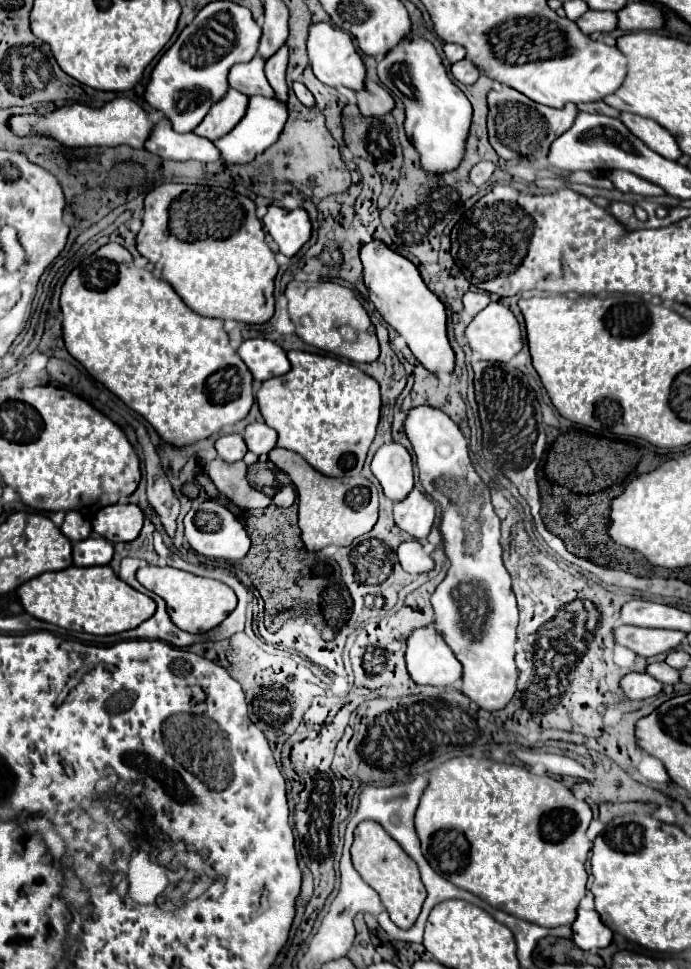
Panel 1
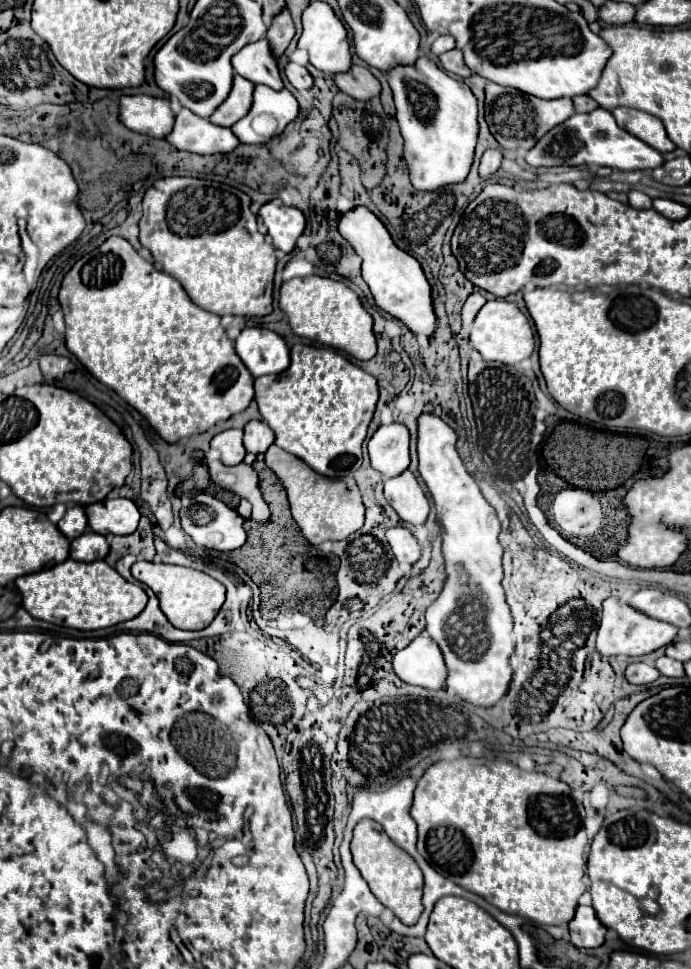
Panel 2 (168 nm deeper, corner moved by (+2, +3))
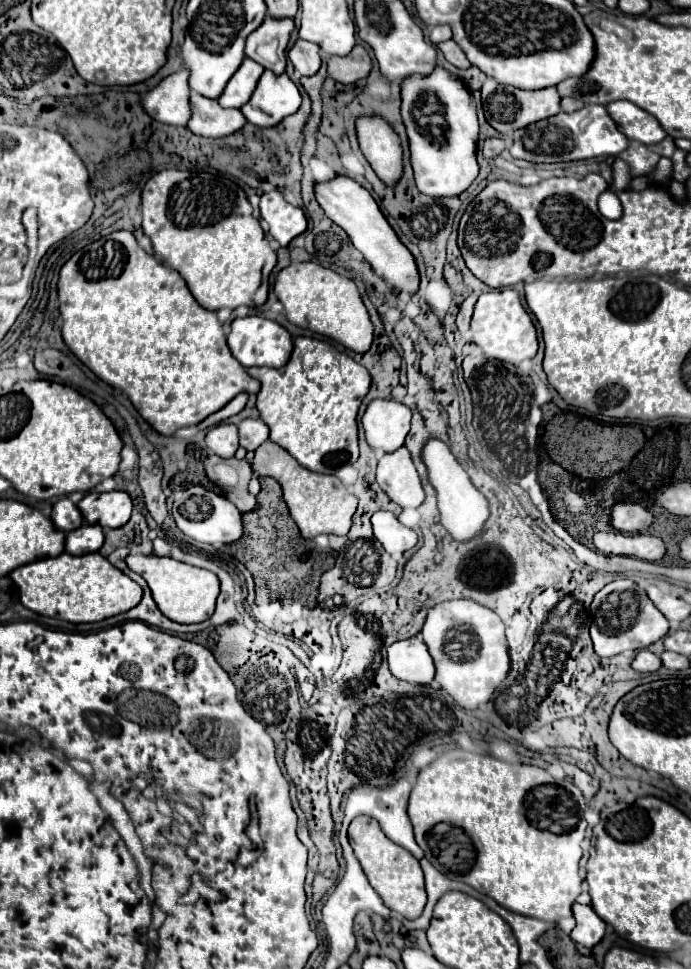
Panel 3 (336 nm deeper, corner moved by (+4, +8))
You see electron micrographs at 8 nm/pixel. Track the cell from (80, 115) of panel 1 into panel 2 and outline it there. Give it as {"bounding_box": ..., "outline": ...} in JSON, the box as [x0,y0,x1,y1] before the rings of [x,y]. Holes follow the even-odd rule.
{"bounding_box":[120,95,174,137],"outline":[[[126,95],[120,99],[120,121],[142,135],[150,137],[166,137],[168,131],[172,131],[174,123],[174,111],[170,109],[170,99],[168,97],[150,97],[150,95]]]}

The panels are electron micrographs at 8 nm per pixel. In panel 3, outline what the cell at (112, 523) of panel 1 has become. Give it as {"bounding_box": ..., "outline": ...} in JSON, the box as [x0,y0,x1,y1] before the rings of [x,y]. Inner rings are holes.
{"bounding_box":[78,492,132,528],"outline":[[[88,492],[78,504],[82,516],[90,524],[98,524],[102,528],[122,528],[128,524],[132,514],[132,500],[126,492]]]}

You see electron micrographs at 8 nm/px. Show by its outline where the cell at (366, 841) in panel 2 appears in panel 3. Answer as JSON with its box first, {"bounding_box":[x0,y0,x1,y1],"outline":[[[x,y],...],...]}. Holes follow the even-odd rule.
{"bounding_box":[348,816,426,920],"outline":[[[358,816],[350,822],[348,840],[354,848],[358,862],[362,864],[362,870],[364,870],[370,886],[378,892],[382,902],[390,910],[400,912],[408,920],[418,918],[424,910],[424,904],[426,904],[424,874],[422,874],[418,860],[414,856],[410,856],[408,850],[404,850],[402,846],[398,846],[390,838],[386,838],[380,824],[368,816]]]}

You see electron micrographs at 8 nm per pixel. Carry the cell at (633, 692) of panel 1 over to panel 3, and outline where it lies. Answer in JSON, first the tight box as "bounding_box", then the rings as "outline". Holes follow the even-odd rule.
{"bounding_box":[632,650,662,672],"outline":[[[640,650],[632,662],[632,668],[636,672],[656,672],[660,666],[662,666],[660,658],[650,650]]]}

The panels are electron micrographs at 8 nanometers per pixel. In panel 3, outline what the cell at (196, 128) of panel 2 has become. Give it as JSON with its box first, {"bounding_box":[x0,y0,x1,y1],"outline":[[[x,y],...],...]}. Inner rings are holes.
{"bounding_box":[186,92,246,138],"outline":[[[194,92],[190,94],[190,108],[192,116],[186,128],[196,136],[224,138],[238,132],[246,124],[240,110],[224,110],[216,100],[202,98]]]}

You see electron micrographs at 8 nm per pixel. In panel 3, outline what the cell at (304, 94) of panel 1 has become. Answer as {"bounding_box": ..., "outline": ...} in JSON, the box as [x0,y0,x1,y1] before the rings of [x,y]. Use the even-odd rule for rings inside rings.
{"bounding_box":[288,40,320,76],"outline":[[[296,40],[296,44],[288,52],[288,60],[292,62],[292,66],[300,76],[314,76],[320,70],[318,48],[312,46],[310,42]]]}

